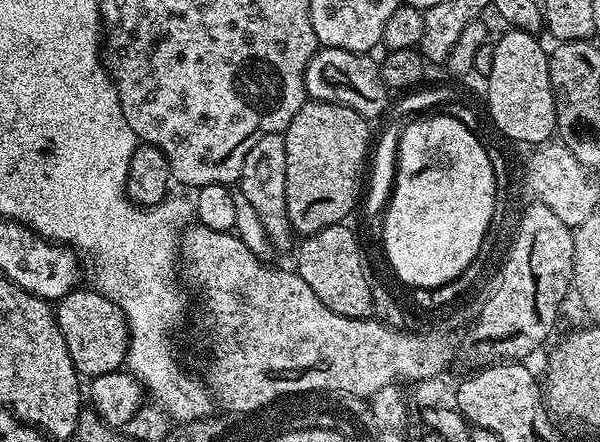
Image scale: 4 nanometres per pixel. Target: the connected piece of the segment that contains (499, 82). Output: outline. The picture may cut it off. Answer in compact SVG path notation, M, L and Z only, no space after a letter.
M505 30L495 40L495 62L491 62L489 84L489 112L496 131L510 142L540 146L554 139L555 102L549 77L549 52L531 32Z

